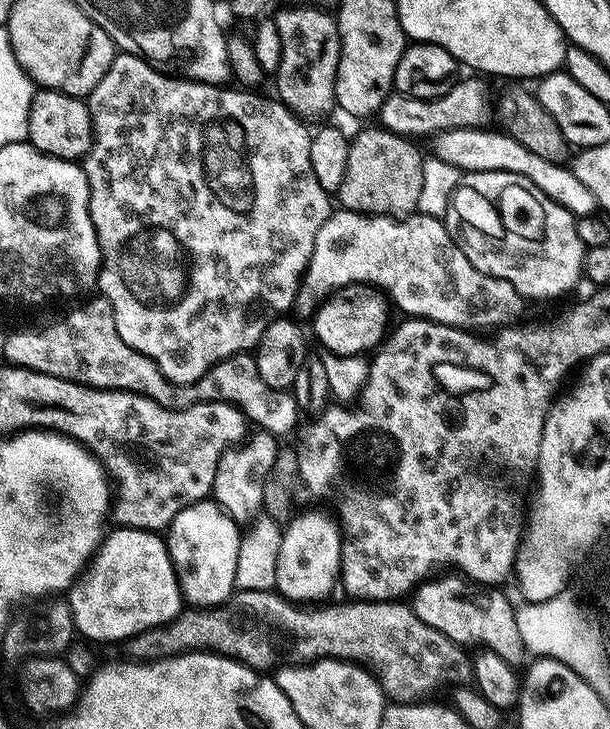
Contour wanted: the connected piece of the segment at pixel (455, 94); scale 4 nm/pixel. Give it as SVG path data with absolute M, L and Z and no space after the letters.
M472 78L476 80L457 79L456 84L447 92L433 100L409 100L408 97L399 94L393 94L386 98L386 102L381 106L378 113L378 120L383 127L390 132L399 132L401 136L409 138L417 138L423 132L427 134L435 134L437 132L445 132L451 128L484 128L494 118L494 96L488 93L488 88L483 84L485 81L480 78Z

